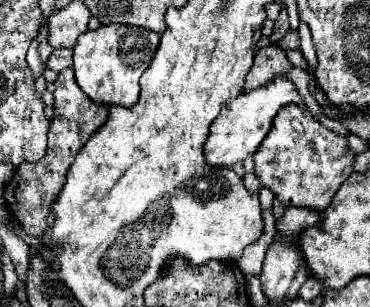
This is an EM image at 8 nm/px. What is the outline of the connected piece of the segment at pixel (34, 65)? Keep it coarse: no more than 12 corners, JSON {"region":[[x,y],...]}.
{"region":[[37,38],[33,39],[27,51],[29,63],[35,79],[43,73],[45,65],[37,51]]}

